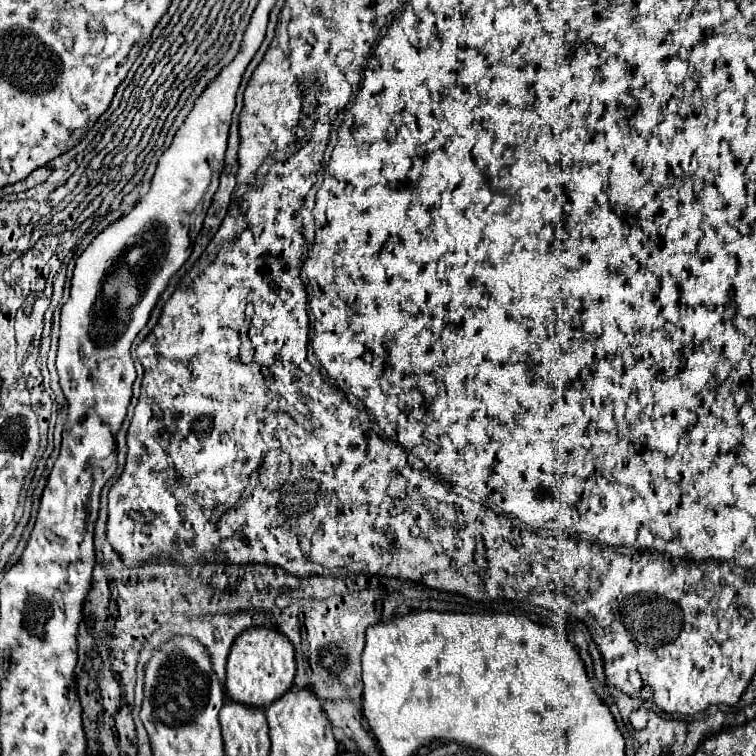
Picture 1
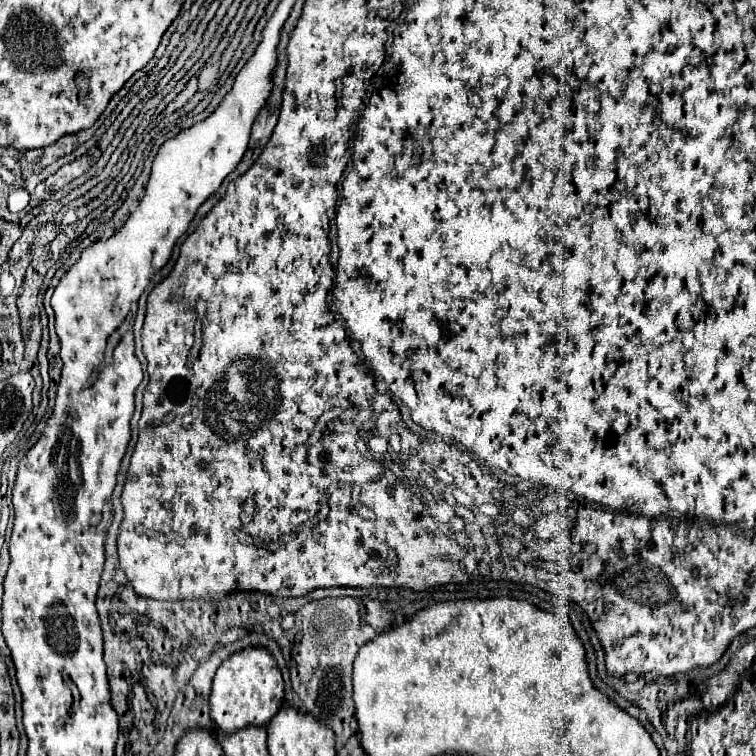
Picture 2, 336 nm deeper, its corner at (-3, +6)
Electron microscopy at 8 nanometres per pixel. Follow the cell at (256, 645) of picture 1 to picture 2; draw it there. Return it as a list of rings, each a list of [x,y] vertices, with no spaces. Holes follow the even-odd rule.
[[[245,648],[229,656],[213,678],[213,690],[209,696],[209,716],[217,730],[231,734],[245,726],[269,724],[275,712],[283,706],[283,676],[277,662],[263,648]]]

